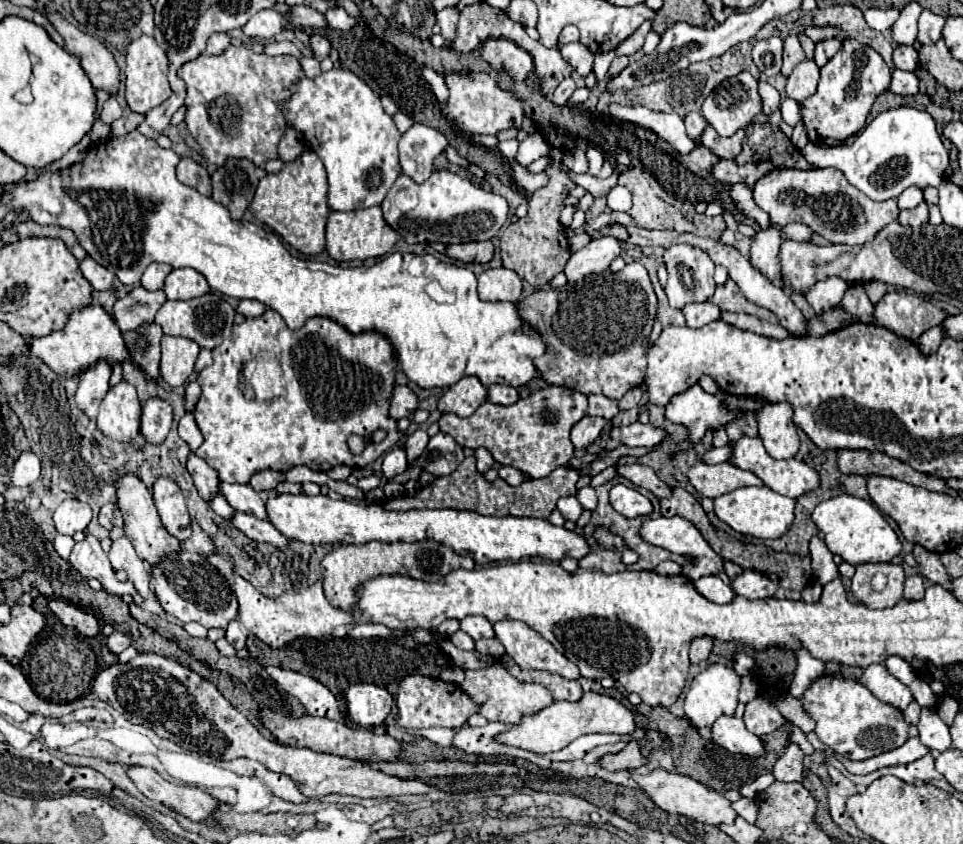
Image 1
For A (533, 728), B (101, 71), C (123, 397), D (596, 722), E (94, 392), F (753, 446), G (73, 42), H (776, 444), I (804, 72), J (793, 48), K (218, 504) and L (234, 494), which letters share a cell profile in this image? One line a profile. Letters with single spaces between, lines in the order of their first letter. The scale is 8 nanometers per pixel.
A D
B G
C
E
F
H
I
J
K
L

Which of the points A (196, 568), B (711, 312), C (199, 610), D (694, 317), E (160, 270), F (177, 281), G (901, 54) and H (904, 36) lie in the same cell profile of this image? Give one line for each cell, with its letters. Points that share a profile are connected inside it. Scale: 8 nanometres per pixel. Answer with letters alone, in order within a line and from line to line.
A C
B D
E
F
G
H

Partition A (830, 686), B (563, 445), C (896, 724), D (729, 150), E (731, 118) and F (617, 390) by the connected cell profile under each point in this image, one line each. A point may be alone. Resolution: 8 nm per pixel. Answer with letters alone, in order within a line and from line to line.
A C
B
D
E
F

